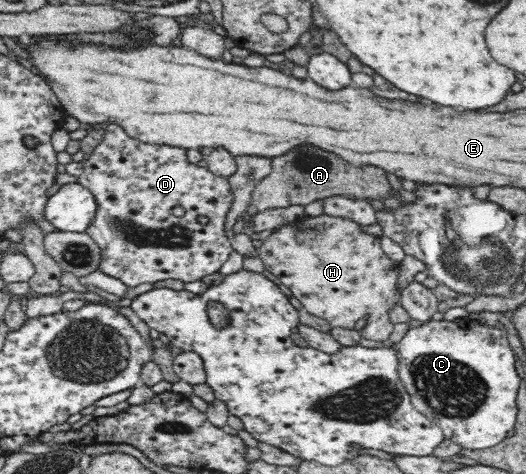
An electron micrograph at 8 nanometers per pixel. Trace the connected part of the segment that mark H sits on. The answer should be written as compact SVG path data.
M324 213L313 218L299 218L287 227L275 231L269 238L263 240L257 249L257 255L266 273L287 293L298 299L311 315L327 320L332 327L343 327L343 329L355 329L355 323L368 315L366 325L359 330L361 337L387 343L394 331L394 324L389 319L387 311L399 302L397 273L400 263L389 259L379 242L380 237L363 233L353 220Z

